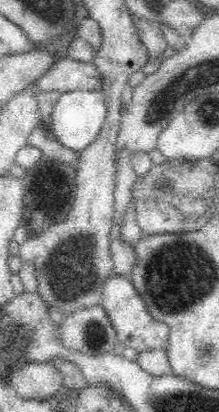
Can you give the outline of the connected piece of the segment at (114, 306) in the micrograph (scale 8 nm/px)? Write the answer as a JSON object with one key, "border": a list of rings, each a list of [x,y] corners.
{"border":[[[113,273],[104,279],[99,306],[102,307],[108,322],[114,328],[117,344],[132,347],[139,353],[162,348],[166,345],[168,326],[164,322],[154,322],[150,319],[146,308],[144,308],[142,298],[138,296],[127,276],[119,276]]]}

